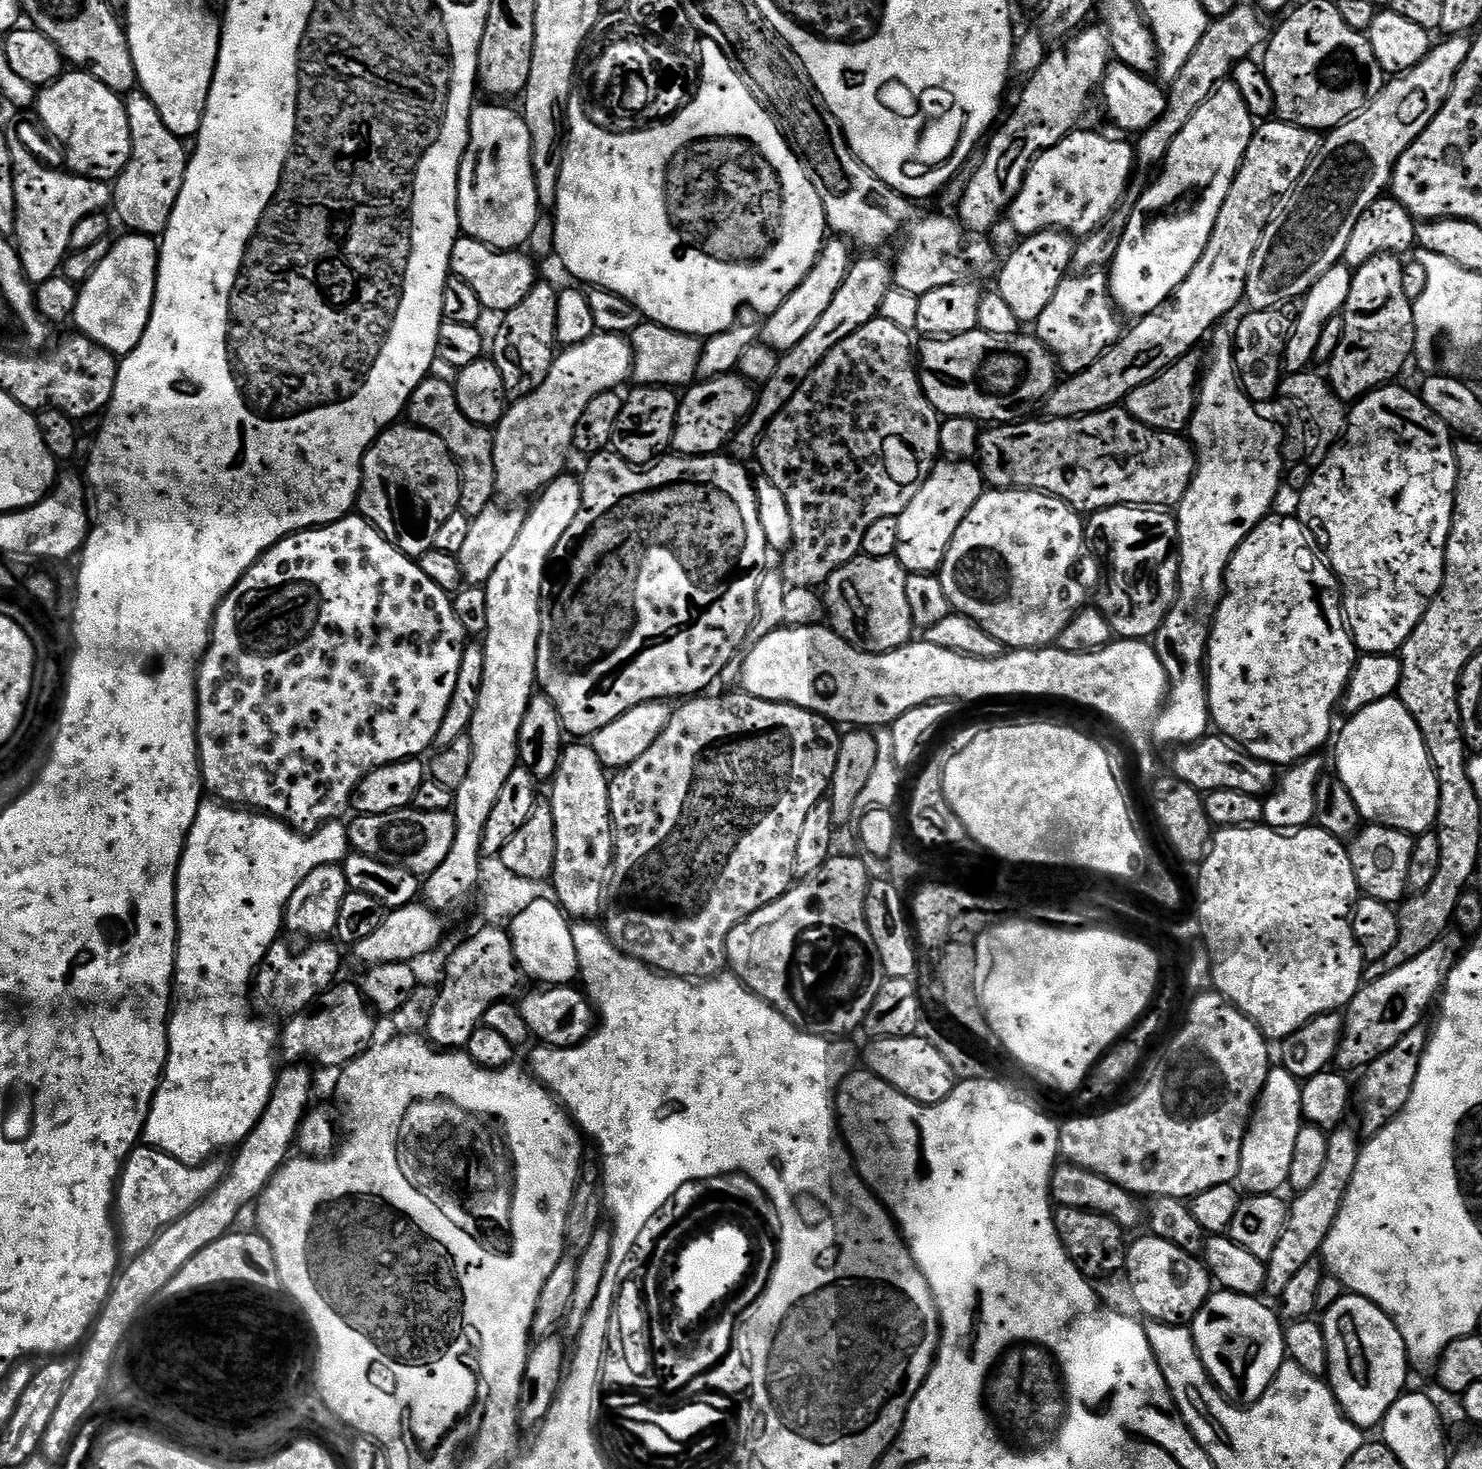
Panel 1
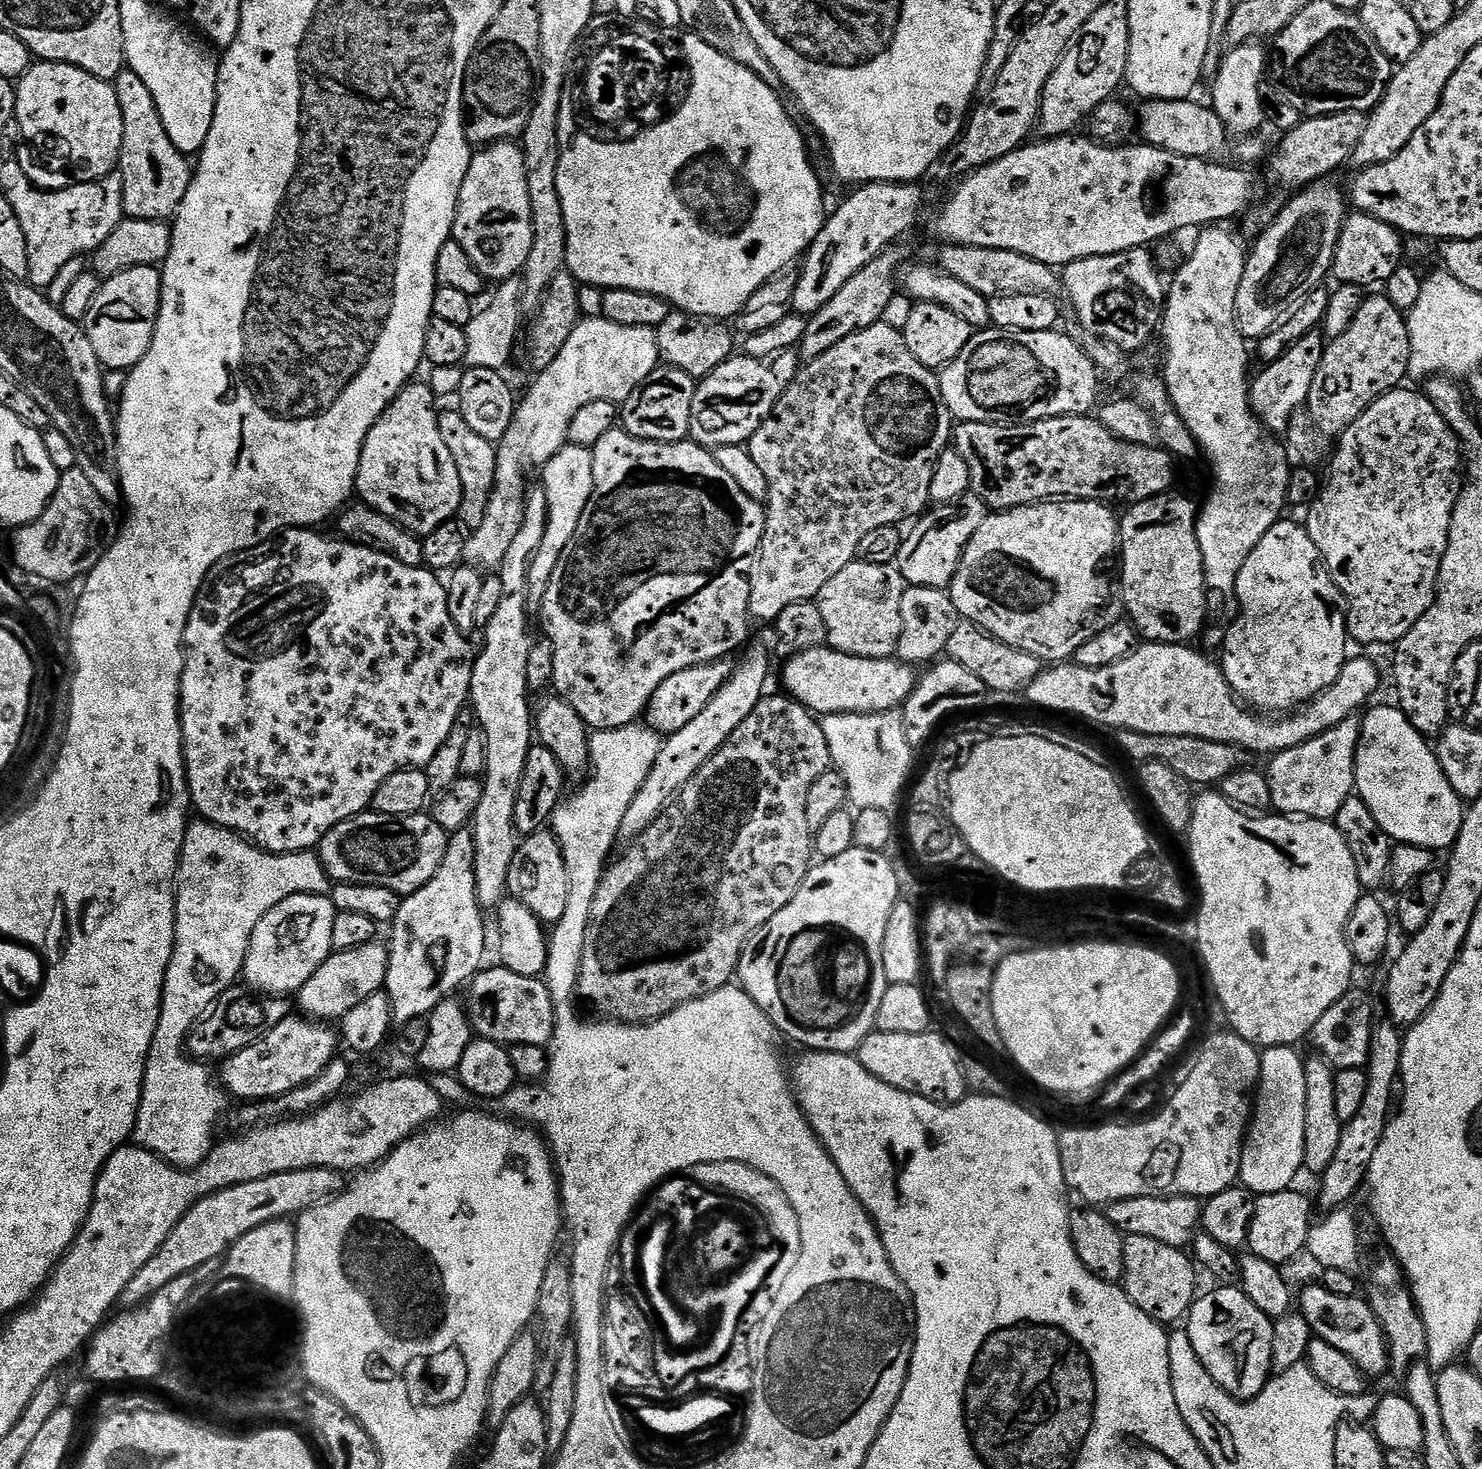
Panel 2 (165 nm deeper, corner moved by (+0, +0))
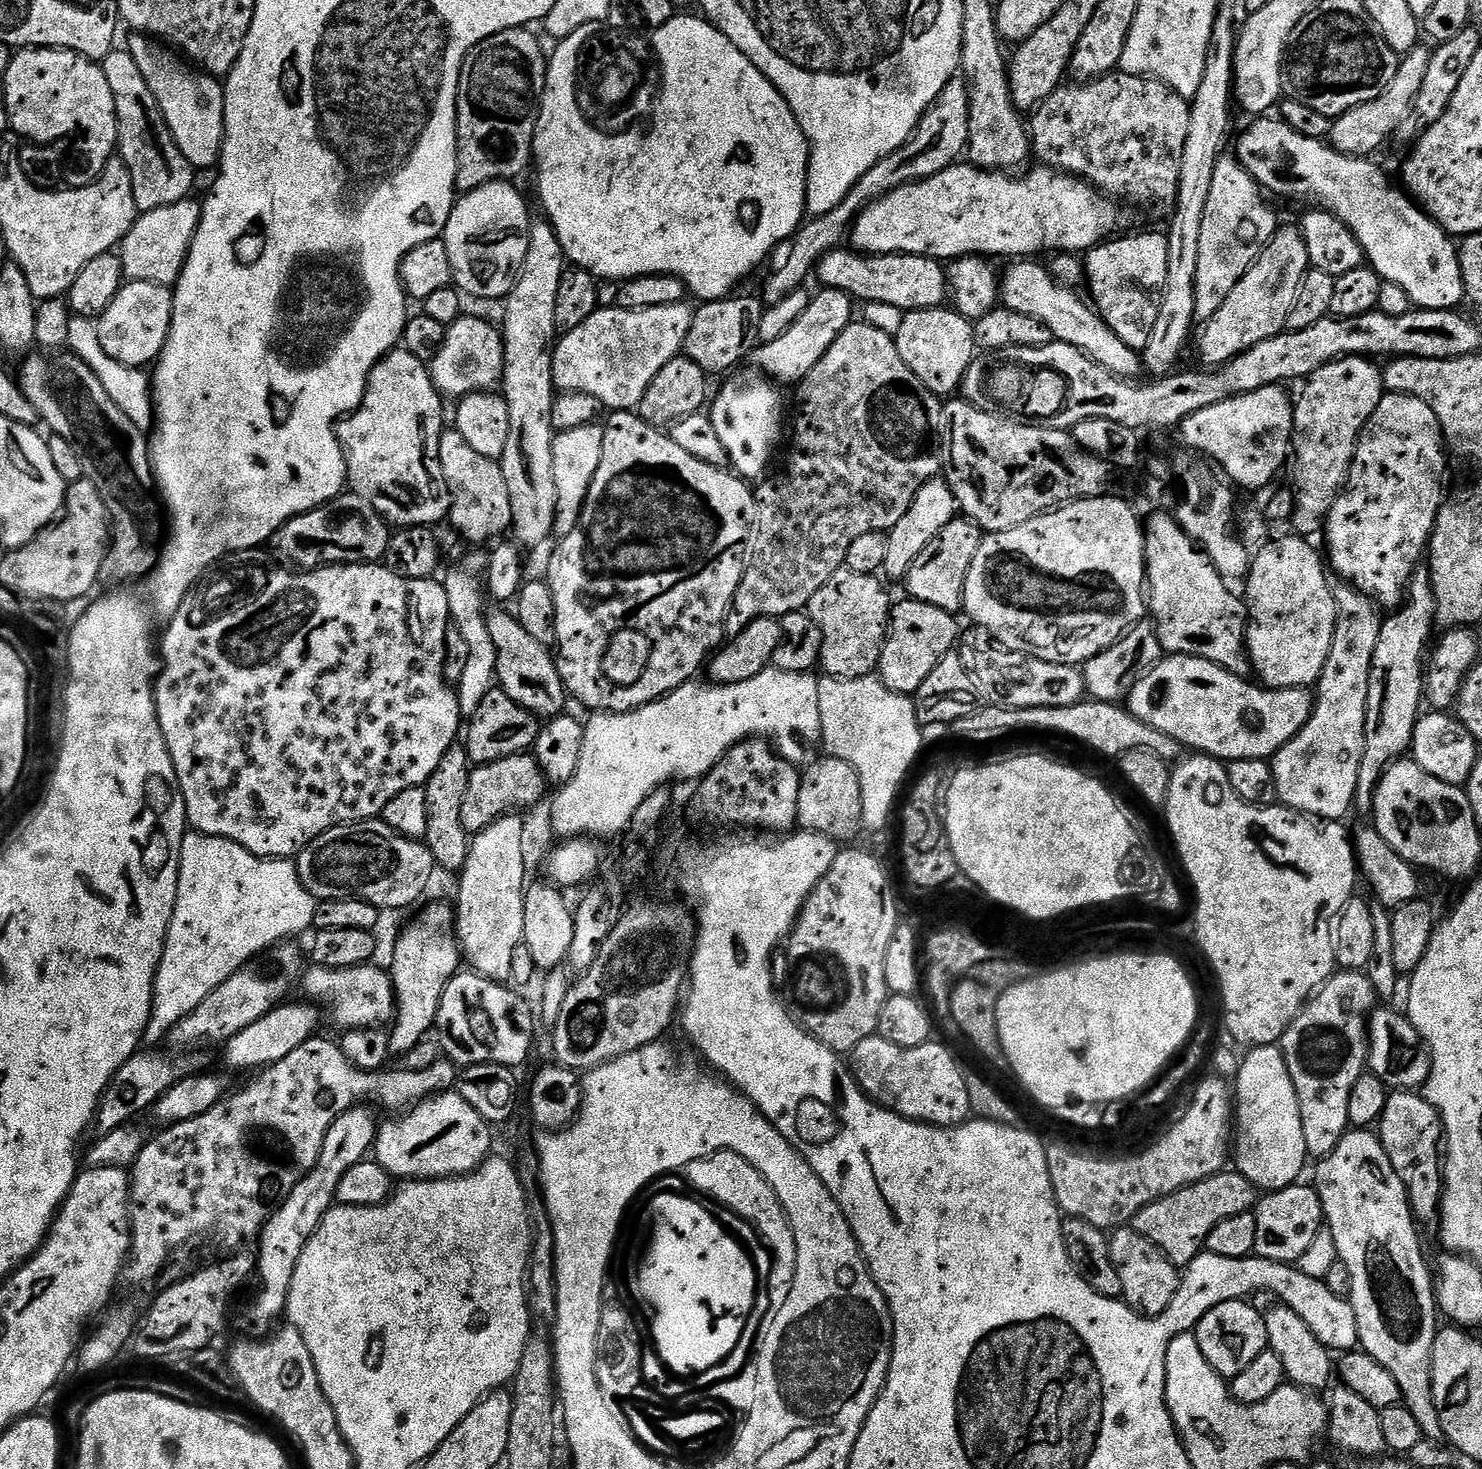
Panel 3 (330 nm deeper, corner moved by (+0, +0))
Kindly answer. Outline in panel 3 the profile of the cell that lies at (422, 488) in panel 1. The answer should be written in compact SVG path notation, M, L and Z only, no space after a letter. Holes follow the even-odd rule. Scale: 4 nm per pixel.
M397 346L372 367L364 397L355 412L349 412L339 421L340 449L344 451L344 461L348 467L347 487L369 508L384 517L389 525L419 528L433 526L447 517L449 501L444 497L446 489L438 458L438 442L446 430L443 403L445 401L432 381L429 365L414 358L414 354L404 347Z

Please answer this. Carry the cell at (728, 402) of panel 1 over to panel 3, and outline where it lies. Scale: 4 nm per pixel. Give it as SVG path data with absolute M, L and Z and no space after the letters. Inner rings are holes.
M820 290L820 293L813 295L808 303L808 308L802 313L802 318L782 334L782 338L776 339L769 344L760 344L751 353L750 360L757 364L759 371L769 381L779 382L781 385L792 383L792 386L799 385L800 381L818 366L822 354L834 346L834 338L846 330L848 324L853 323L852 307L854 301L847 292L834 292L831 290Z

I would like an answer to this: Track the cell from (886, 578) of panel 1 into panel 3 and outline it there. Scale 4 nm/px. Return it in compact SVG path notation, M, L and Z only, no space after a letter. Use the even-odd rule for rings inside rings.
M839 568L814 594L814 598L807 601L806 611L814 618L818 630L822 630L822 650L820 651L819 667L824 676L832 676L838 680L858 679L871 676L879 669L880 655L884 649L884 641L888 639L888 621L890 619L890 603L888 592L884 589L885 581L879 575L867 576L854 574L848 568Z

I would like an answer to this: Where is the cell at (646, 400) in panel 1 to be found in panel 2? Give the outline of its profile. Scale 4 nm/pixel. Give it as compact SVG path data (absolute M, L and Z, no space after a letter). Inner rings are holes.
M657 366L656 369L626 398L618 408L618 424L636 440L678 444L689 439L690 409L694 406L694 394L698 381L686 370Z

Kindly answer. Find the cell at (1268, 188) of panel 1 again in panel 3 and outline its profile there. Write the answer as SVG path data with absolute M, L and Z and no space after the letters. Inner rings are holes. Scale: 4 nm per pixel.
M1424 46L1410 50L1400 60L1400 68L1394 74L1394 82L1390 82L1387 92L1335 117L1332 120L1332 128L1327 134L1332 147L1343 156L1368 158L1373 155L1371 152L1378 151L1388 139L1391 141L1406 114L1410 114L1418 90L1422 90L1422 81L1426 78L1426 69L1430 66L1431 57L1432 52L1424 49Z

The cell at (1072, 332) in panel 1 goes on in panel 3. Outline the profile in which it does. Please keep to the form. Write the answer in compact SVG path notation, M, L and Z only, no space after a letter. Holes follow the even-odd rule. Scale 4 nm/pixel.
M1160 231L1140 232L1137 236L1116 239L1097 244L1083 257L1086 285L1100 319L1118 334L1118 338L1122 338L1122 342L1126 342L1126 346L1143 350L1146 342L1150 342L1150 330L1154 330L1154 321L1162 306L1168 238Z

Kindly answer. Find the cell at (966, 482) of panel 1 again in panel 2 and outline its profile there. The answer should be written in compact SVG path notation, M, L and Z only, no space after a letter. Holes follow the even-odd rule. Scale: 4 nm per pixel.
M975 494L961 496L950 504L942 504L925 511L901 539L896 555L895 565L902 574L905 585L947 589L958 570L964 548L970 542L974 530L978 530L978 526L984 521L985 515L986 505Z

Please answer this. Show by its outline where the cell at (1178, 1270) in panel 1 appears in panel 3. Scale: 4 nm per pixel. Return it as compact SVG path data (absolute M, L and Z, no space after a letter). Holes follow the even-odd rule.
M1130 1226L1115 1229L1111 1233L1108 1246L1110 1262L1118 1272L1119 1281L1122 1282L1121 1297L1124 1303L1131 1311L1142 1316L1161 1316L1166 1306L1170 1306L1180 1285L1181 1273L1174 1261L1162 1250L1158 1250L1158 1246L1150 1242L1150 1238L1142 1238L1142 1234L1138 1234Z

